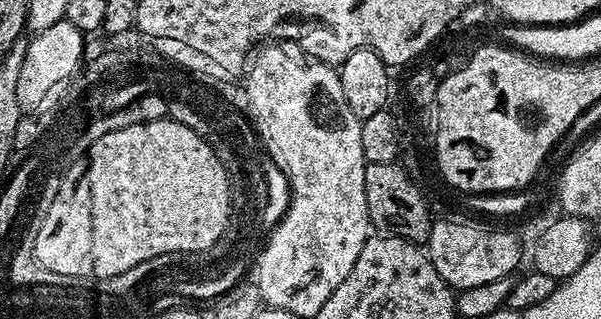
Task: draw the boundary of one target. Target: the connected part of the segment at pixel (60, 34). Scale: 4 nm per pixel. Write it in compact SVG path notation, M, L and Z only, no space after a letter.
M60 18L52 25L33 32L29 36L27 52L16 78L16 105L19 112L37 112L48 97L52 85L71 78L70 74L84 63L84 33L72 25L72 21Z

